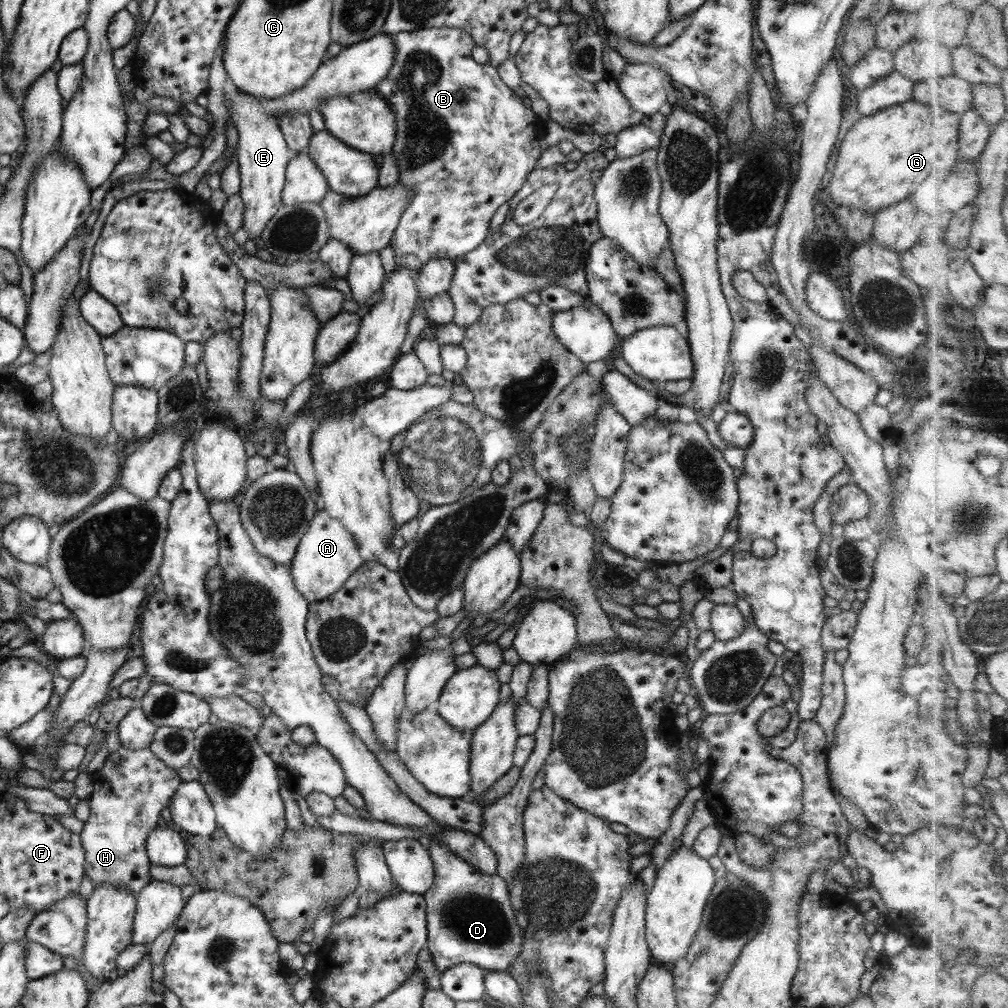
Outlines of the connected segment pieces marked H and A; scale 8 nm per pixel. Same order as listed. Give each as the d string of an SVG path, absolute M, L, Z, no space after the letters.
M121 744L107 755L101 769L91 777L93 790L87 798L90 815L78 833L84 850L84 875L92 880L94 888L98 886L126 888L137 897L137 894L151 881L149 879L151 864L146 854L145 839L149 836L149 831L157 827L159 812L168 806L181 779L178 773L167 768L148 746L141 749L125 749Z
M316 511L309 521L307 531L301 536L289 569L297 593L307 602L321 601L336 590L357 570L363 560L354 539L339 521L333 520L325 511Z

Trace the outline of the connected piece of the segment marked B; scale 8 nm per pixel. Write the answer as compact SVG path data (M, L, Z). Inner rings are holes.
M429 27L391 35L391 43L393 43L395 50L394 60L392 61L393 66L385 74L385 78L381 78L377 82L374 89L391 105L391 110L395 113L395 138L393 138L393 146L391 146L391 155L395 157L397 167L399 167L397 183L405 185L405 191L408 192L410 202L403 208L401 218L398 218L397 226L395 226L393 236L391 236L388 244L393 249L395 265L407 267L407 269L417 273L427 261L433 258L449 258L453 260L462 254L467 254L483 242L497 208L501 204L508 202L515 195L527 175L537 164L537 159L541 154L539 139L541 138L542 121L530 108L525 107L521 103L522 100L513 93L513 90L503 84L493 67L487 63L476 64L472 60L471 49L475 46L475 43L465 31L451 27Z

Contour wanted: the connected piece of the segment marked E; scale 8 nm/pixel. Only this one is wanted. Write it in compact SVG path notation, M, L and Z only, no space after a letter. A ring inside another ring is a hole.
M239 89L237 96L239 97L231 101L231 120L238 136L235 149L240 176L238 194L244 208L241 227L247 231L247 239L255 241L260 238L267 221L282 205L280 197L285 180L285 167L294 154L285 144L275 117L267 115L261 107L262 101L242 93Z

